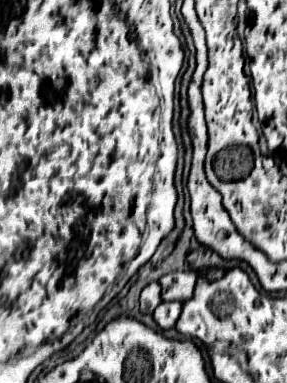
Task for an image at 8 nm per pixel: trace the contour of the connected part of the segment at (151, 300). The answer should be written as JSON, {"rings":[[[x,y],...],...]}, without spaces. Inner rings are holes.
{"rings":[[[151,282],[149,286],[145,286],[141,290],[141,296],[139,296],[139,310],[143,314],[151,314],[155,310],[155,306],[161,302],[161,286],[159,282]]]}

